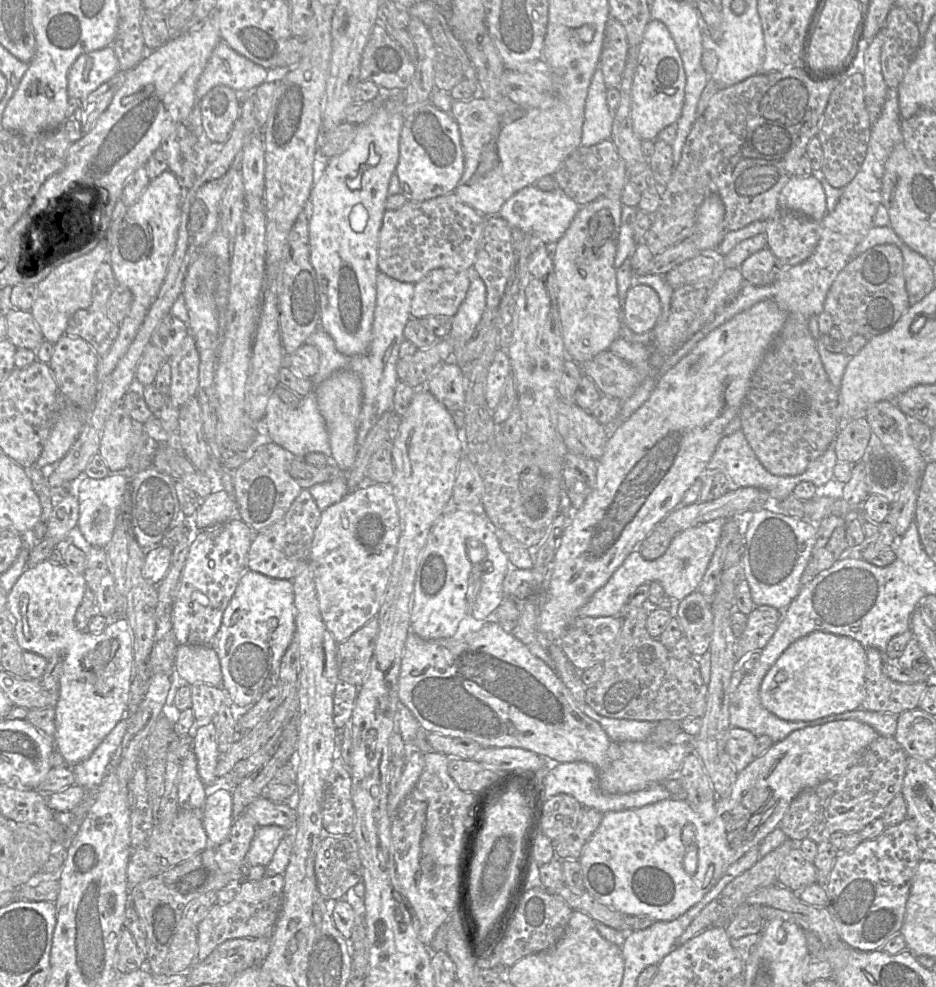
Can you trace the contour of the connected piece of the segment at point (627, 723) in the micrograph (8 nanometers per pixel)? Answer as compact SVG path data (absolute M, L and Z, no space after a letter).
M587 704L579 709L590 719L599 723L607 736L616 743L646 741L655 728L656 722L629 719L615 719L601 716Z

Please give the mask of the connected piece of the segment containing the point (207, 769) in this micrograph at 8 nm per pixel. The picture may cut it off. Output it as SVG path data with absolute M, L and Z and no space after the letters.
M212 721L196 731L192 751L197 758L198 774L205 787L208 787L216 779L215 770L220 758L216 730Z

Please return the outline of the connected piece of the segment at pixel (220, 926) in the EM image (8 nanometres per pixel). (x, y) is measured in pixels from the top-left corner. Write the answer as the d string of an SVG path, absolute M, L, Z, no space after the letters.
M284 873L257 881L244 880L232 901L226 904L216 903L196 926L197 960L203 961L218 945L229 939L272 937L282 905L284 884Z

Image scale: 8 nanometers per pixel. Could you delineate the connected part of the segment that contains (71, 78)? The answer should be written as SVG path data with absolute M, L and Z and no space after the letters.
M111 46L81 54L68 71L69 97L85 99L119 70L119 62Z

